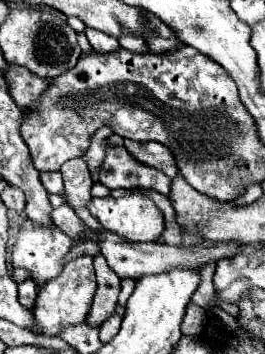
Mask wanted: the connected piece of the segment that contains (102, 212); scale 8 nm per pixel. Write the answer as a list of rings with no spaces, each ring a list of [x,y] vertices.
[[[132,190],[124,194],[122,198],[92,198],[88,204],[88,210],[94,218],[100,220],[100,224],[106,230],[116,232],[118,236],[132,240],[132,242],[148,242],[150,236],[160,236],[164,232],[164,216],[160,208],[142,192],[142,190]]]

